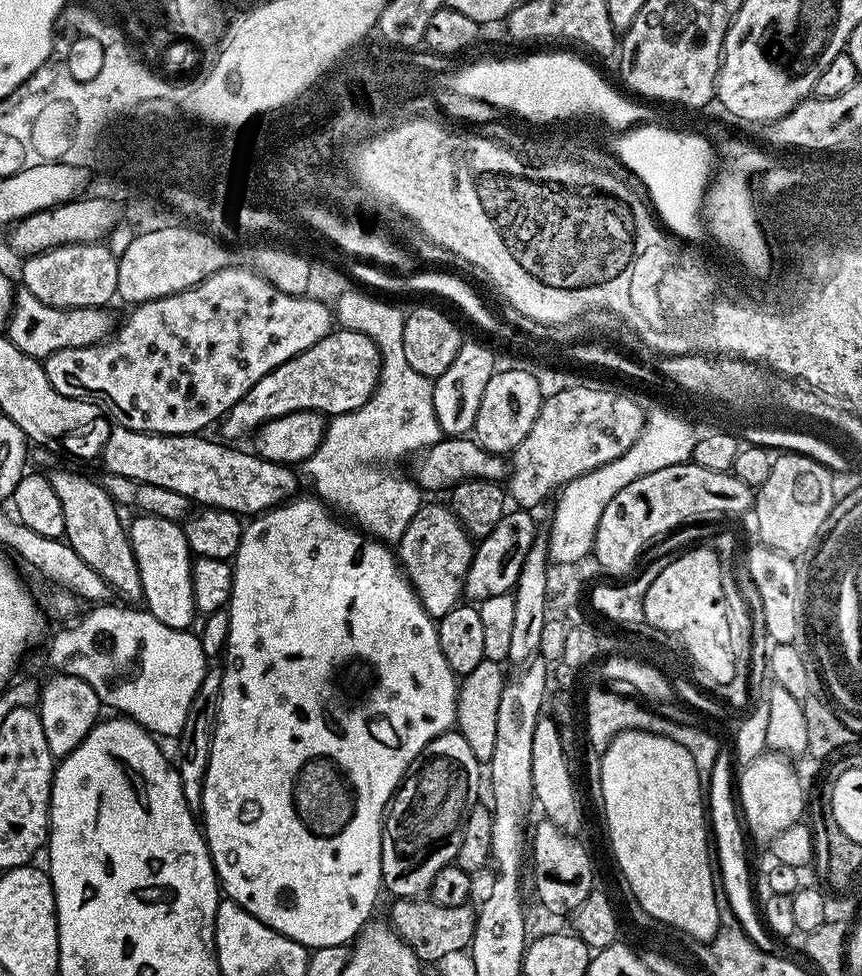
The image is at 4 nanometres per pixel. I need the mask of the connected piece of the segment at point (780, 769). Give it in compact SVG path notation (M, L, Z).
M764 750L743 765L744 773L738 776L738 808L751 839L753 836L756 840L770 842L782 834L782 830L801 823L804 788L800 785L800 776L796 773L795 766L788 760L791 759L785 758L781 753Z

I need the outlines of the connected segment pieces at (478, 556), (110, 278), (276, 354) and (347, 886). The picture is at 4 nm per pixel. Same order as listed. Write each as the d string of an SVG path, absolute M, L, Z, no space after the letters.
M528 510L505 511L502 522L498 522L492 533L475 545L470 570L464 579L464 596L469 601L507 596L515 589L518 574L522 574L522 566L526 562L526 554L530 554L538 538L536 520L532 516L535 515Z
M107 243L98 244L63 244L57 248L51 248L49 252L40 252L36 256L27 257L24 264L24 284L23 287L34 298L46 302L50 306L59 308L81 308L90 306L98 308L109 303L108 299L116 296L118 286L118 266L116 265L118 256L114 251L107 248Z
M239 266L223 268L210 274L210 278L206 278L200 284L182 290L178 294L170 294L166 298L147 300L145 304L135 305L129 311L132 313L125 320L123 317L122 323L103 344L67 348L50 354L42 361L46 370L46 378L50 378L50 386L54 386L54 390L58 390L58 394L66 394L66 398L74 398L82 402L94 402L94 406L98 406L105 417L109 416L112 419L113 425L139 432L157 432L163 436L200 434L205 431L204 427L207 424L214 423L213 425L215 425L225 416L261 378L270 374L270 370L274 370L282 362L302 354L302 350L310 350L310 346L314 346L314 342L322 342L322 338L326 338L328 333L333 331L333 309L329 305L327 308L320 300L311 300L310 297L311 295L308 294L303 296L286 294L275 288L265 276L261 276L259 272L248 266L245 268L239 268Z
M297 495L295 498L285 501L277 508L269 512L261 512L259 516L249 519L244 524L244 533L240 539L240 545L234 557L234 586L232 587L232 599L228 601L227 613L230 618L230 630L228 631L228 647L224 664L224 677L218 680L218 703L216 706L216 722L212 730L212 745L210 746L210 762L206 766L206 778L202 786L202 806L198 813L202 821L204 840L208 843L208 853L212 864L216 867L216 878L222 889L223 895L232 900L238 906L242 906L251 916L258 918L263 924L268 924L275 932L288 936L303 944L305 948L321 948L322 946L338 946L355 941L356 937L364 931L365 924L373 919L372 911L376 908L376 899L382 896L382 877L380 874L380 851L382 850L382 830L384 829L384 813L391 801L401 780L408 772L408 768L418 758L418 754L429 744L435 736L449 731L456 723L456 690L458 677L450 670L446 657L442 655L442 646L438 646L437 621L422 606L422 602L416 596L408 579L401 572L399 563L393 549L387 543L381 542L367 534L359 527L349 526L347 523L338 524L335 520L333 509L323 499L315 495Z

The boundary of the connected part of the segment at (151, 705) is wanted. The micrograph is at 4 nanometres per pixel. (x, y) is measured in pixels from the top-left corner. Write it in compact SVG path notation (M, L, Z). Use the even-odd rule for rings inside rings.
M101 602L89 607L89 612L81 618L80 624L62 629L52 640L48 660L56 667L57 673L73 675L88 682L105 709L113 708L116 711L113 713L123 714L127 719L136 721L157 737L179 737L186 726L186 714L190 714L190 706L206 677L206 657L200 637L192 630L162 626L162 622L158 622L158 618L154 618L154 614L147 610L116 603L120 602Z

